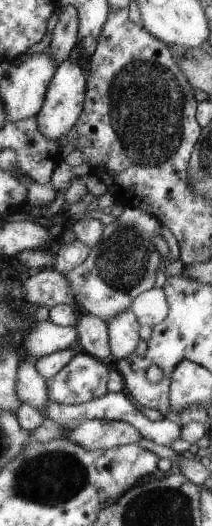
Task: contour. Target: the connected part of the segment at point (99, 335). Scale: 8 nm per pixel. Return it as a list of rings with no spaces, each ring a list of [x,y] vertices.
[[[88,313],[83,315],[76,324],[77,348],[104,360],[111,353],[107,322]]]

